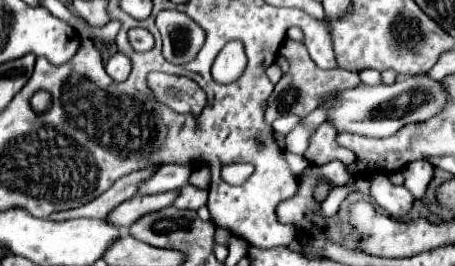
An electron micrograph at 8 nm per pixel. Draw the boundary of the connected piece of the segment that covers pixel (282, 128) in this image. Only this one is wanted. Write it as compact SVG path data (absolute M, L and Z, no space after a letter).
M281 117L281 119L277 119L277 121L275 121L273 129L275 129L275 133L287 135L287 133L297 125L297 123L299 123L299 117Z

